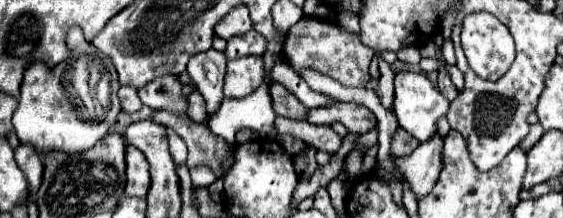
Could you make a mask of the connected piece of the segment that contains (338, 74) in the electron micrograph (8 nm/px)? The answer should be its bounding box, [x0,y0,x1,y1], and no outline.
[283,16,373,86]

